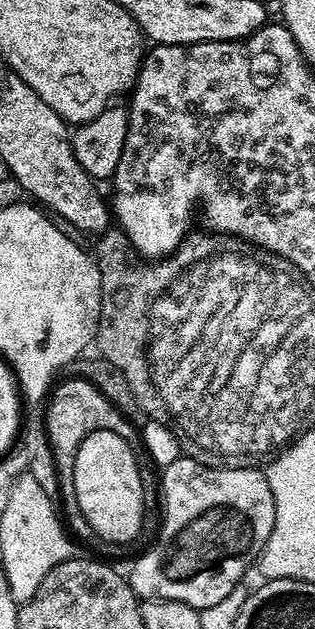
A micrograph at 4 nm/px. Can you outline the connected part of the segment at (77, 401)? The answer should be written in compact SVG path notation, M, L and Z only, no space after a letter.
M68 377L68 382L60 381L54 387L47 406L47 424L45 431L49 448L52 449L53 460L56 462L56 476L59 481L61 514L65 519L72 535L84 533L85 523L81 516L81 508L77 508L77 492L73 488L73 464L77 460L77 448L81 448L81 440L98 430L112 430L117 432L133 448L133 456L139 461L140 467L147 468L152 465L149 452L143 443L143 435L138 429L130 426L128 415L124 414L105 397L92 382L83 378Z

